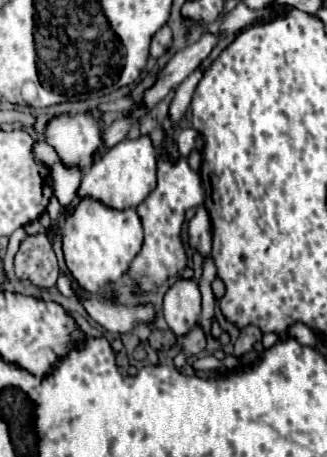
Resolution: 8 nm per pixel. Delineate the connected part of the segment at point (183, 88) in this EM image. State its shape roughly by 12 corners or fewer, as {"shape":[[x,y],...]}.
{"shape":[[203,68],[191,72],[177,86],[169,108],[175,124],[183,118],[191,104]]}

